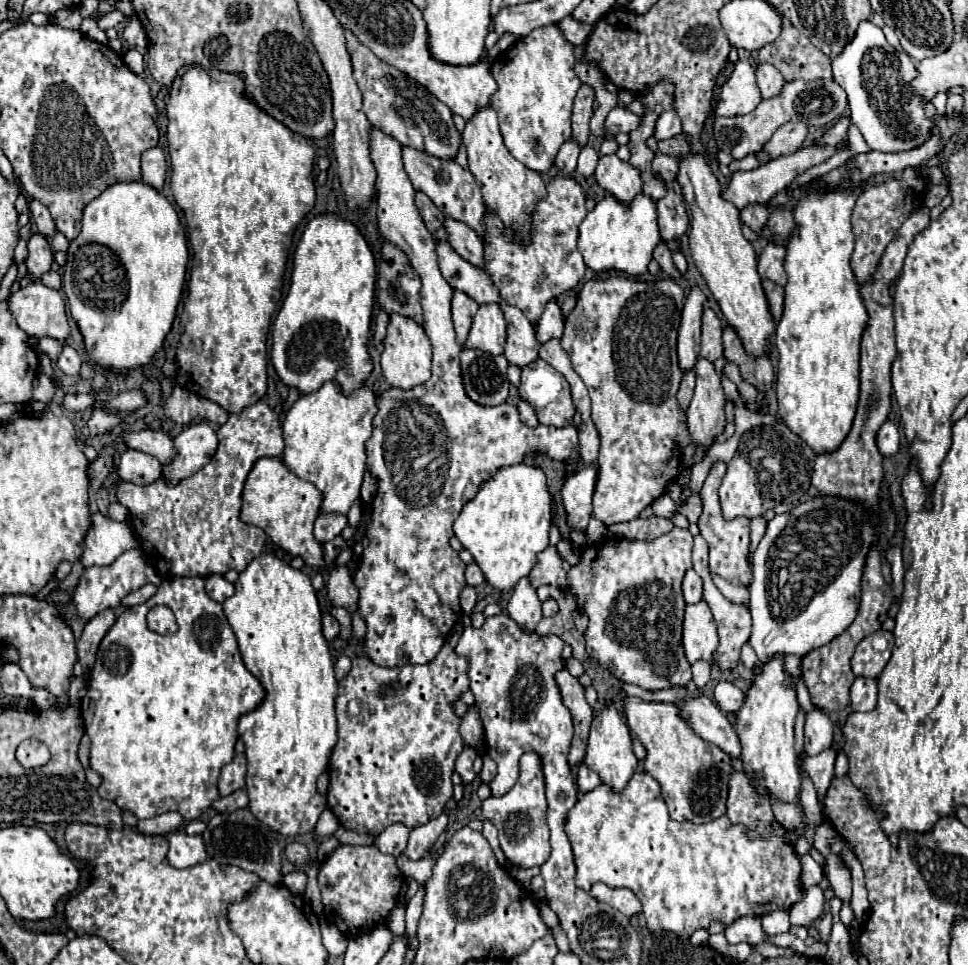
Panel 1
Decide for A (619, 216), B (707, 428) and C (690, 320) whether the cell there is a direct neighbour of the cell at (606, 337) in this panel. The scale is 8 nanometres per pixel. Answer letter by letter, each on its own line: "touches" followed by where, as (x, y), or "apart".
A: touches (625, 274)
B: touches (687, 428)
C: touches (677, 337)

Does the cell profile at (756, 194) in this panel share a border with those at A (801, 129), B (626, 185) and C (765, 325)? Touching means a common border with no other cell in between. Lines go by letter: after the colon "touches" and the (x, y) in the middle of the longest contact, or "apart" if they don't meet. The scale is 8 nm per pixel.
A: touches (786, 154)
B: apart
C: touches (729, 200)

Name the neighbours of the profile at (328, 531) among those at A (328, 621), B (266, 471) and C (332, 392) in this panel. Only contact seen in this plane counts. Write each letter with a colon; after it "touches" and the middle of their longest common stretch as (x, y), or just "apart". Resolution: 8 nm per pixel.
A: apart
B: touches (313, 528)
C: touches (333, 512)

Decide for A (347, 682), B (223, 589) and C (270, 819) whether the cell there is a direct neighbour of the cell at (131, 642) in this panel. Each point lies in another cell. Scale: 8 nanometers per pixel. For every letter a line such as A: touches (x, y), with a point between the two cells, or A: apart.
A: apart
B: touches (208, 594)
C: touches (246, 668)

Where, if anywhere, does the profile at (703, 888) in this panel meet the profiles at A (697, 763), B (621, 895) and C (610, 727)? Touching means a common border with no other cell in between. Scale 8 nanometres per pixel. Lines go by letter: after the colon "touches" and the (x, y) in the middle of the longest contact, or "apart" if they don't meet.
A: touches (667, 806)
B: touches (620, 886)
C: touches (624, 787)

